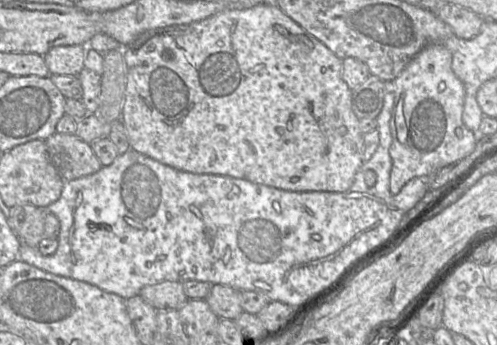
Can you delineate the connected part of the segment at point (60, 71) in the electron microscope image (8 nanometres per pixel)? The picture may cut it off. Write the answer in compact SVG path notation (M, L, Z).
M58 46L52 48L44 57L50 75L78 76L84 68L86 46Z

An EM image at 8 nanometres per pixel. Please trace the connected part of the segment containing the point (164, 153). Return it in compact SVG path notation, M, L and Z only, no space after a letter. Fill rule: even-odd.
M264 2L255 5L249 9L231 9L217 13L204 20L193 22L187 25L171 26L164 28L157 28L148 30L142 33L130 45L124 46L123 55L127 65L127 85L122 104L121 121L125 126L130 148L161 161L170 166L176 167L193 173L201 174L224 174L236 178L245 178L253 182L263 183L276 188L290 190L294 192L345 192L350 189L354 183L354 177L360 167L364 164L363 161L363 148L364 148L364 135L360 131L360 120L357 118L352 109L352 90L348 87L346 82L342 79L342 60L337 57L325 44L308 33L294 20L287 16L277 5L266 4Z

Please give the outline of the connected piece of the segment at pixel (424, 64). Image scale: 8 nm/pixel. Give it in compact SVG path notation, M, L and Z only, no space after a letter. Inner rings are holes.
M443 43L426 44L393 80L393 84L390 191L398 194L411 179L428 178L471 154L477 141L474 133L463 123L465 88L452 70L452 54Z

